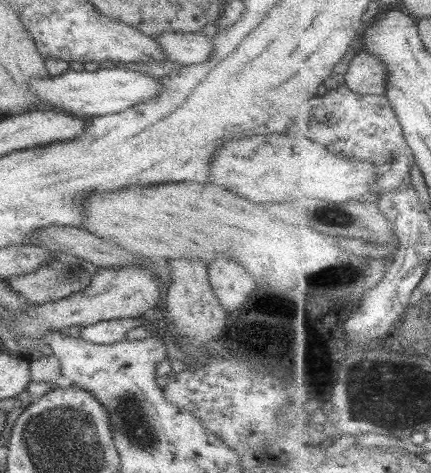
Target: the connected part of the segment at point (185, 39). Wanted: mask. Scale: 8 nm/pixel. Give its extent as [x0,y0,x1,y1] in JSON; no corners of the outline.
[154,31,213,66]

